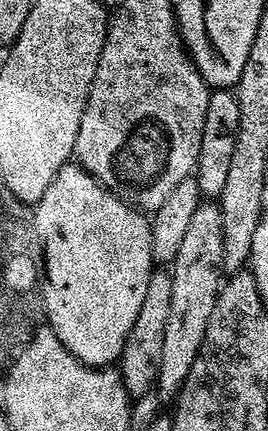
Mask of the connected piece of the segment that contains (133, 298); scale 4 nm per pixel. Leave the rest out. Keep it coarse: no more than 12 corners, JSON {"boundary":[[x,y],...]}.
{"boundary":[[68,162],[33,208],[45,320],[114,365],[151,222]]}

